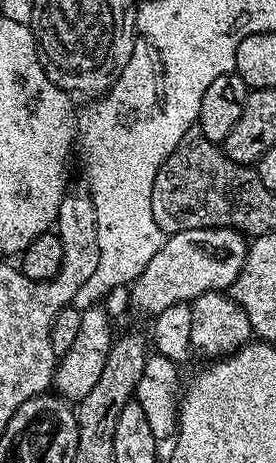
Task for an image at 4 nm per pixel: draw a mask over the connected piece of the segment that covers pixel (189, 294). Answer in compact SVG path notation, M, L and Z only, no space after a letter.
M225 227L183 229L180 233L170 234L165 245L168 250L179 249L179 261L170 257L167 251L160 251L151 259L149 267L145 267L145 271L141 271L139 278L130 286L130 308L139 313L154 315L165 311L165 307L190 303L197 295L211 289L230 290L237 275L241 275L241 267L245 267L248 244L244 234Z

